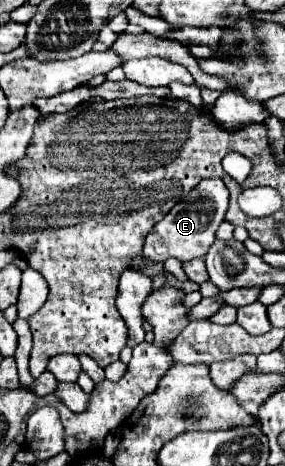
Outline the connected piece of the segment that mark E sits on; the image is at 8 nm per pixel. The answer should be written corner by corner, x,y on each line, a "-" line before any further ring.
203,179
185,201
179,201
165,217
163,221
155,223
151,233
145,239
143,257
163,263
169,257
177,257
179,261
191,261
195,257
203,257
211,243
215,241
215,231
223,221
223,215
227,211
229,191
223,183
223,179

